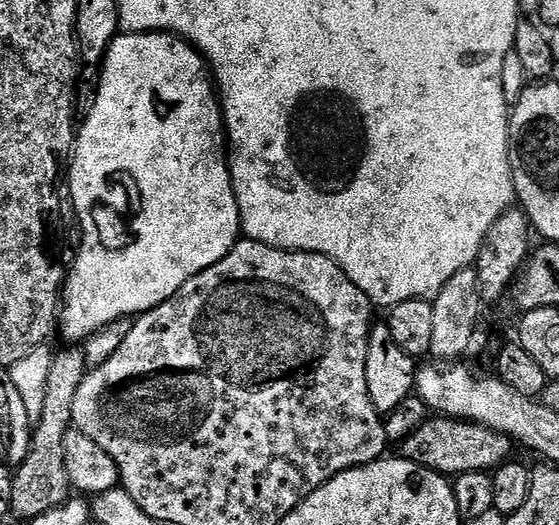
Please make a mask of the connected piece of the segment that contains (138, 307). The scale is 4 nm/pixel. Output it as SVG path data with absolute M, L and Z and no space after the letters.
M128 32L114 37L110 47L106 49L100 67L102 77L98 80L98 93L94 96L94 105L91 106L86 121L83 124L81 121L77 129L72 159L68 165L70 203L74 205L76 224L80 229L80 243L60 297L60 332L62 328L62 336L66 342L85 342L92 334L112 322L137 318L143 312L151 312L153 308L172 298L172 294L176 294L176 290L180 290L184 282L208 270L208 266L220 262L220 258L228 255L240 239L242 226L228 156L224 151L222 109L212 73L202 59L202 53L181 36L168 32Z

